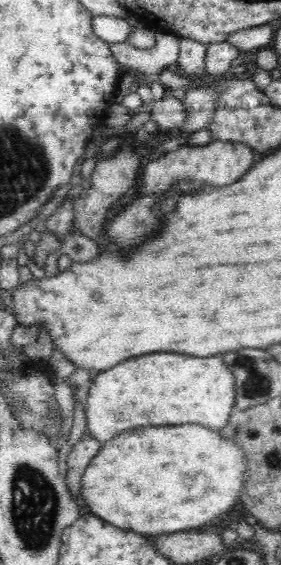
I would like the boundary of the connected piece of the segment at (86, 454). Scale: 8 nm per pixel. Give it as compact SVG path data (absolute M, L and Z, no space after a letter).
M86 436L80 439L72 448L72 452L67 458L68 473L65 476L66 485L73 498L80 498L82 489L82 476L90 460L94 459L102 448L102 442Z

